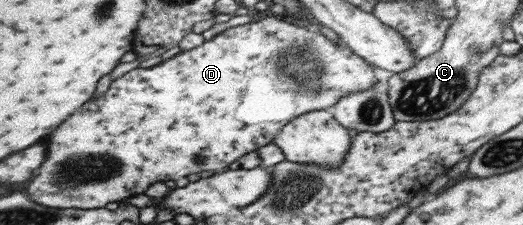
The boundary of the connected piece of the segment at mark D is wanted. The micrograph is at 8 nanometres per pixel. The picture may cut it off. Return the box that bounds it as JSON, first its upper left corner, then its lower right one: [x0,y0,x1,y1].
[27,16,375,209]

